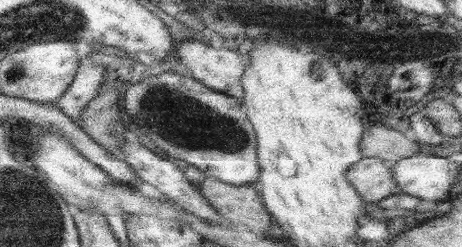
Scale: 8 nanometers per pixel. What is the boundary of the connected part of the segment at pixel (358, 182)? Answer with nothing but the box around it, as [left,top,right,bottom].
[345,157,397,202]

